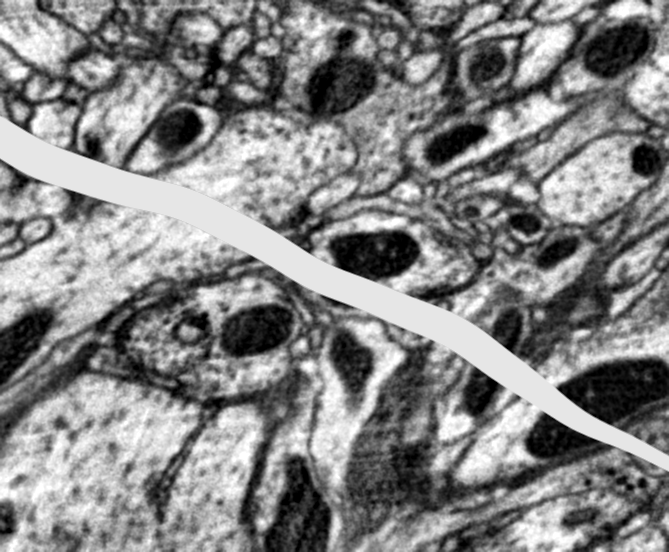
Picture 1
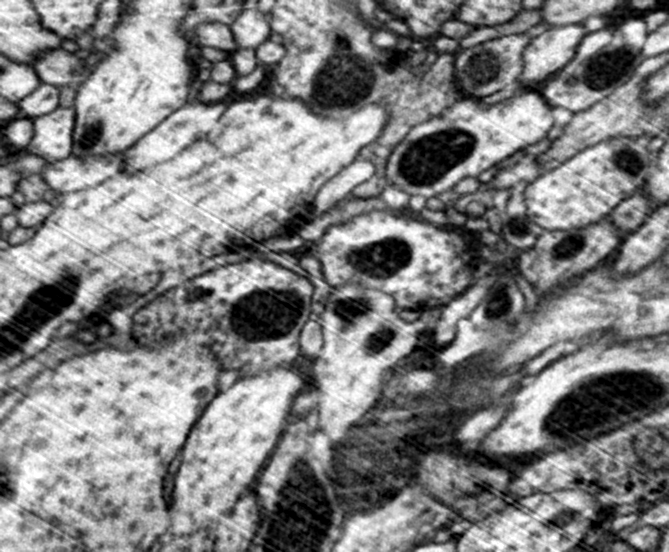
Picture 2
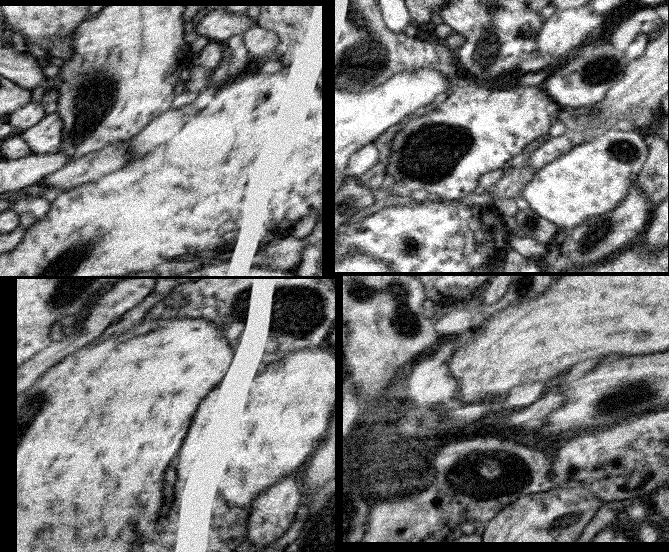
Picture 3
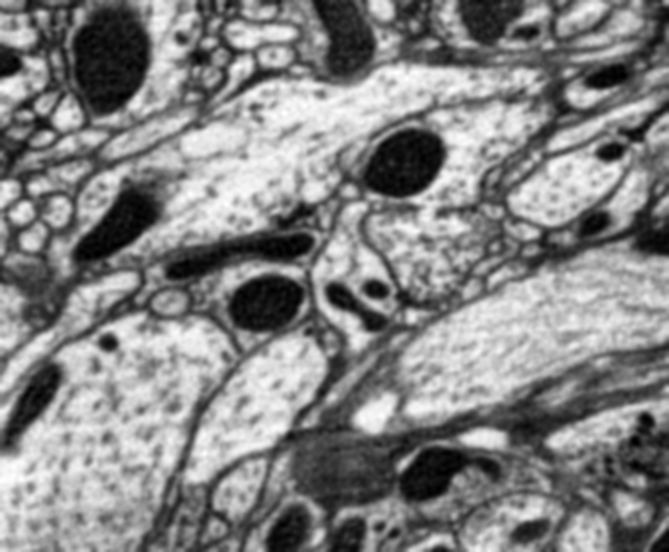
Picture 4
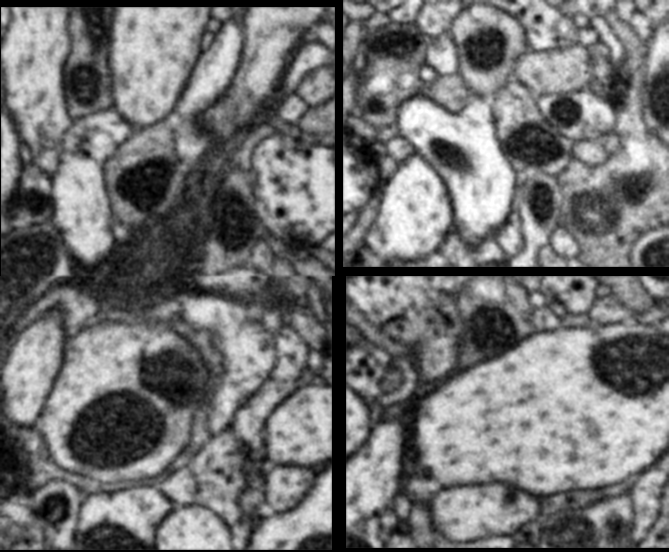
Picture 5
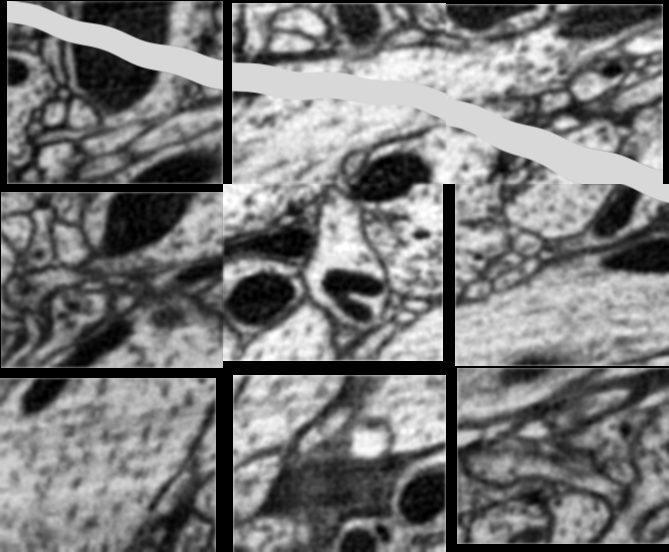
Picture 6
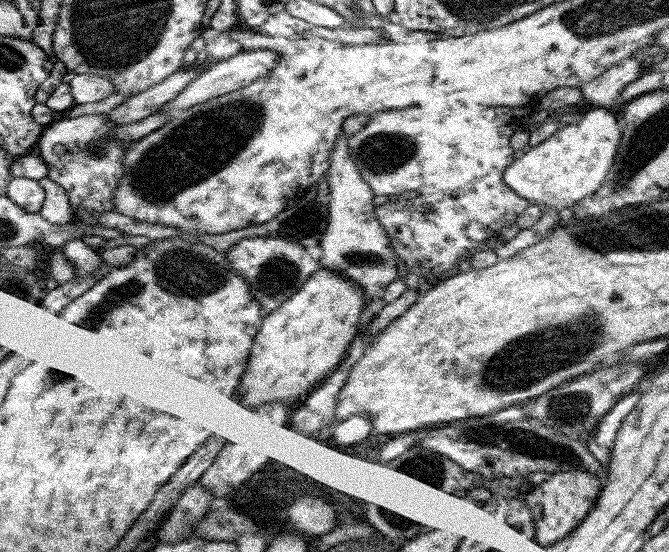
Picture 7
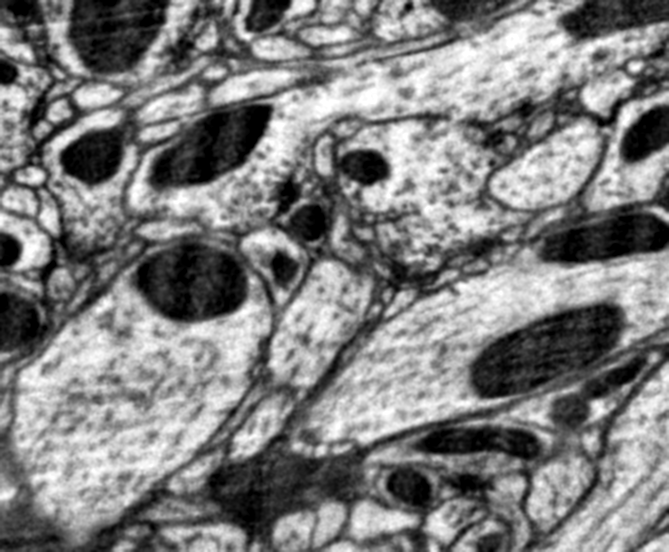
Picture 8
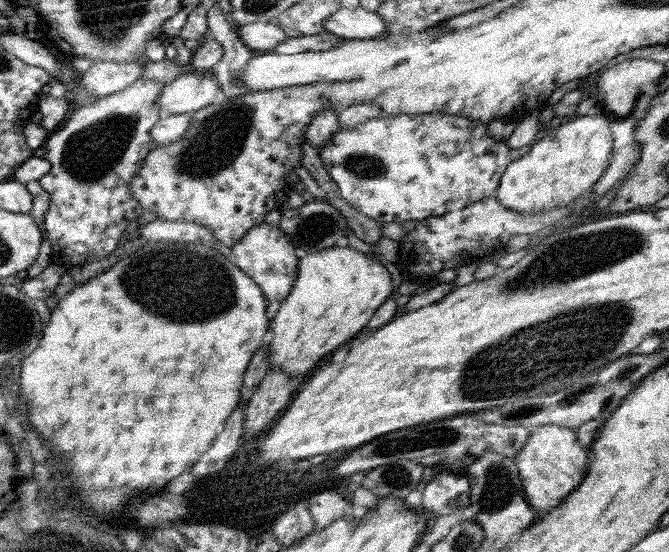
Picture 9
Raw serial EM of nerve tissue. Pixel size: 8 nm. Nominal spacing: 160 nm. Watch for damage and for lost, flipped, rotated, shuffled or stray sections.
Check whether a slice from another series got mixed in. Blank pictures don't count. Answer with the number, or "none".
5

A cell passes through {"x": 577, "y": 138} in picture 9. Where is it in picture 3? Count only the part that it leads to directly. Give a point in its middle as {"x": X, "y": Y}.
{"x": 594, "y": 178}

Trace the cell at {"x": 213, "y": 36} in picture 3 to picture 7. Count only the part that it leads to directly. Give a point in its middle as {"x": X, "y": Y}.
{"x": 305, "y": 10}

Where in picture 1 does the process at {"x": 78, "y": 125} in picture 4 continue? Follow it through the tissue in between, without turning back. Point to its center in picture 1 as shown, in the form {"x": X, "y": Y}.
{"x": 52, "y": 125}

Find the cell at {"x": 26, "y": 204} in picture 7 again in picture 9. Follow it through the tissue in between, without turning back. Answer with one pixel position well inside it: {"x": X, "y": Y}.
{"x": 11, "y": 196}

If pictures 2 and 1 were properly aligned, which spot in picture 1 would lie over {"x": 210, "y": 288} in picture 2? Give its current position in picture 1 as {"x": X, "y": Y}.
{"x": 203, "y": 303}

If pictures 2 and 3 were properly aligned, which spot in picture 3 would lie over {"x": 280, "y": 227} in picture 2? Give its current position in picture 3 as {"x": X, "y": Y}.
{"x": 268, "y": 236}

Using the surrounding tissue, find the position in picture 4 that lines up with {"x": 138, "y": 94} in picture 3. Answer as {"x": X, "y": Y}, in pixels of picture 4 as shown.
{"x": 153, "y": 86}

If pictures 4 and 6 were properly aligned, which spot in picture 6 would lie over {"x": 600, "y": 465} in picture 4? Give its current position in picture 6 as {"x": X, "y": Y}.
{"x": 607, "y": 470}

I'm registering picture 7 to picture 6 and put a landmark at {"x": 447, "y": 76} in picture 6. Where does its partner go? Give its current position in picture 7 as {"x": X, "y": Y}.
{"x": 454, "y": 75}

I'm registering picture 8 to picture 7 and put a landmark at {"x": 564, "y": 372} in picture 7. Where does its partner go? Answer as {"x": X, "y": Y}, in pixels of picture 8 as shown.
{"x": 565, "y": 370}

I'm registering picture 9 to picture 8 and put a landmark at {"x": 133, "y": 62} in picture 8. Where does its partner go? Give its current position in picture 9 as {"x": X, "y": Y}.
{"x": 128, "y": 54}

